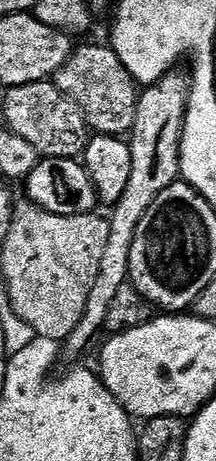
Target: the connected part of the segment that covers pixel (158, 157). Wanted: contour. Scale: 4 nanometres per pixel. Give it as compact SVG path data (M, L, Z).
M180 70L167 72L161 80L155 80L139 93L136 113L130 131L130 182L122 198L111 209L110 238L106 242L106 251L102 253L102 262L98 262L98 278L90 286L90 298L86 298L86 310L74 326L74 330L62 342L62 356L66 361L76 360L92 344L92 339L102 332L106 314L122 286L129 283L130 246L134 242L134 230L142 222L142 214L150 210L150 202L166 190L166 186L177 183L180 175L180 143L184 133L184 115L188 109L188 89L190 80Z

